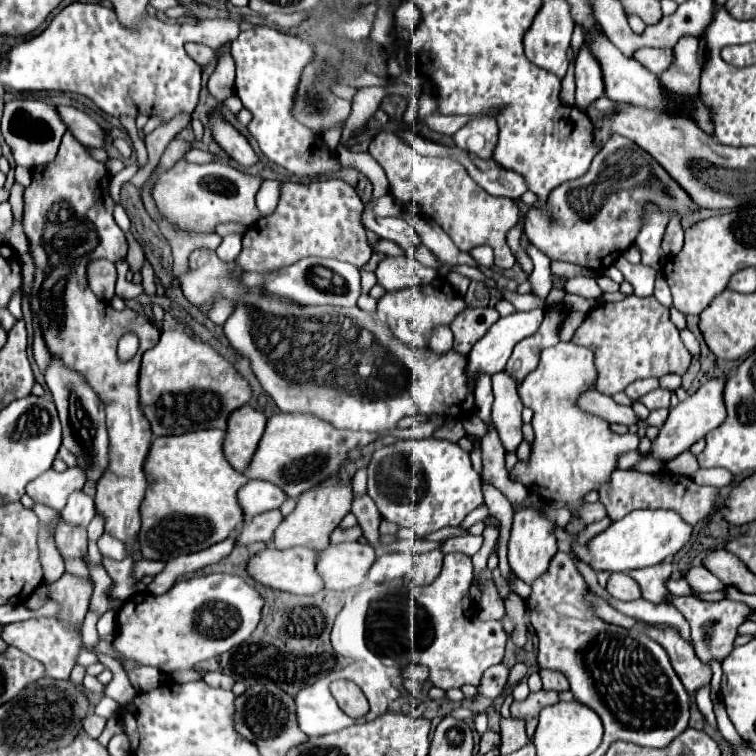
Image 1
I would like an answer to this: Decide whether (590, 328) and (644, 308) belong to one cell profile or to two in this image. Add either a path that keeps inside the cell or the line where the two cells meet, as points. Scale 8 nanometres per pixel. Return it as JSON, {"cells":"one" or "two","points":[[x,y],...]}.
{"cells":"one","points":[[623,331]]}

